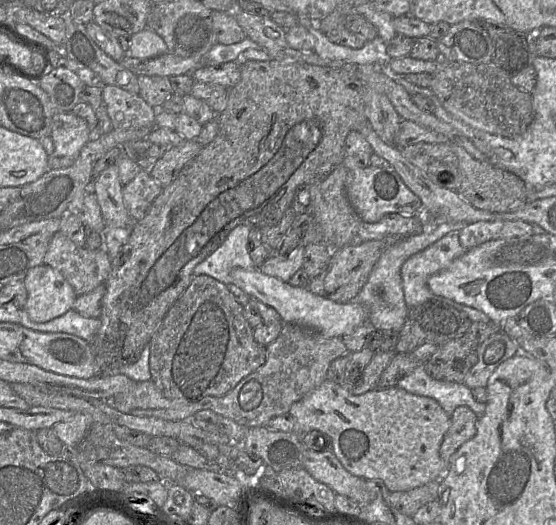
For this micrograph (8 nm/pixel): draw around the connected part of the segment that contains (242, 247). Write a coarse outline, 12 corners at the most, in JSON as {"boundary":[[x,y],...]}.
{"boundary":[[236,226],[193,269],[229,285],[234,268],[256,268],[250,227]]}

